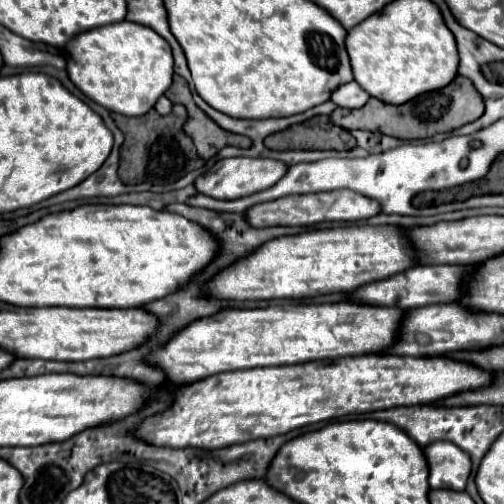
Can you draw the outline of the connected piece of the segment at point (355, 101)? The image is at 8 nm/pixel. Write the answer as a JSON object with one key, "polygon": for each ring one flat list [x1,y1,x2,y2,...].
{"polygon":[[349,81,341,87,337,87,333,93,331,93,331,101,339,107,347,107,347,109,359,109,363,107,367,101,369,101,369,95,355,83,355,81]]}

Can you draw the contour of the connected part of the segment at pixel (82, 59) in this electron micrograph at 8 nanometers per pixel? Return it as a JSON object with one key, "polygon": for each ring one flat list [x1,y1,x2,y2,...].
{"polygon":[[113,23,79,33,65,45,67,73,75,87,109,111,139,117,169,89,173,79,173,55,169,43,153,29,139,23]]}

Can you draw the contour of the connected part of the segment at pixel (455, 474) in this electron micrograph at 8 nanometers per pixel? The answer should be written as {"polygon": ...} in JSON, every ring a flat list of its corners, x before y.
{"polygon":[[435,441,435,445,427,445,425,457,429,463,431,489,465,489,471,459,463,449,451,445,451,441]]}

